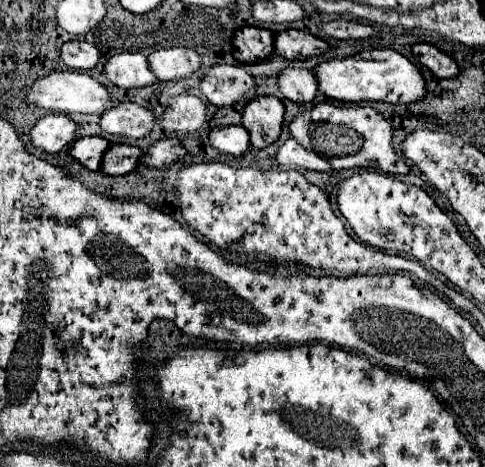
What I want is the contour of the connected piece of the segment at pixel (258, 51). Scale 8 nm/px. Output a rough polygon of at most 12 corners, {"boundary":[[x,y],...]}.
{"boundary":[[244,27],[232,39],[234,57],[270,57],[274,33]]}

